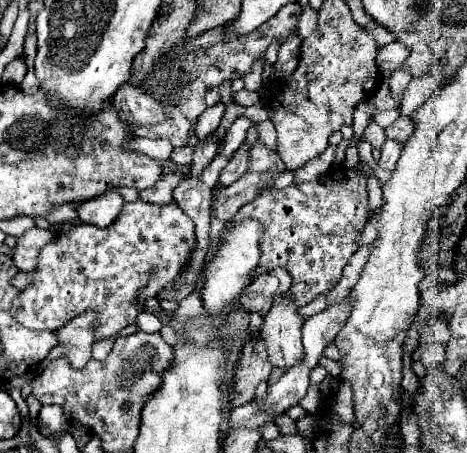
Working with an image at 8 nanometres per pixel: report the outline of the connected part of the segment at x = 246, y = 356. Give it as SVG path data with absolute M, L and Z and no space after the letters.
M252 338L244 344L240 362L236 366L236 384L230 396L230 406L242 406L254 400L254 388L260 382L268 382L272 364L268 362L266 342L262 338Z

